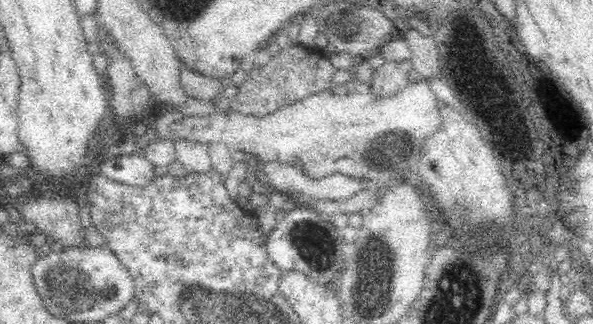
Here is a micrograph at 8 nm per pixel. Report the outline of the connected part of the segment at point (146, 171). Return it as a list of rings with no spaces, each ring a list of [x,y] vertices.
[[[137,153],[107,158],[98,169],[110,181],[126,185],[148,185],[155,176],[153,165]]]

